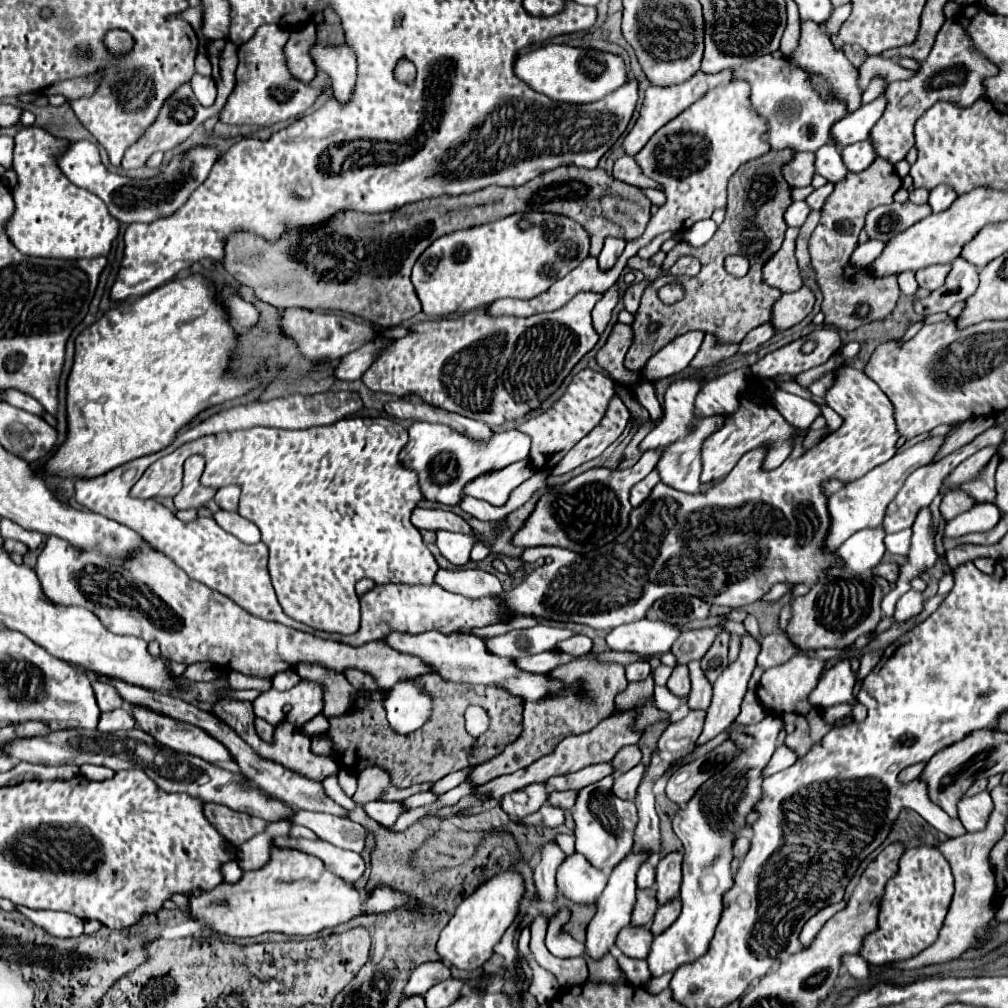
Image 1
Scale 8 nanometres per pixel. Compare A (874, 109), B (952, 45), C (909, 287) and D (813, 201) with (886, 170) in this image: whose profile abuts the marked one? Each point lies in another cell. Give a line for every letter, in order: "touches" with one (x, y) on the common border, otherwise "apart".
A: apart
B: touches (886, 160)
C: touches (898, 284)
D: touches (827, 196)

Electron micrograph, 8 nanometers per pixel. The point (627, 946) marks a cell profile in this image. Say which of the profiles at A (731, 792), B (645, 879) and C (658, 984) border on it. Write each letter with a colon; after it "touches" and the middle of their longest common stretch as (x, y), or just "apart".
A: touches (650, 946)
B: apart
C: apart

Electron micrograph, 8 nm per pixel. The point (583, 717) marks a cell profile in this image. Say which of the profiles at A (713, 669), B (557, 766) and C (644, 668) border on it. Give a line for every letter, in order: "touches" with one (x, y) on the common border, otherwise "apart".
A: apart
B: touches (511, 773)
C: touches (625, 675)

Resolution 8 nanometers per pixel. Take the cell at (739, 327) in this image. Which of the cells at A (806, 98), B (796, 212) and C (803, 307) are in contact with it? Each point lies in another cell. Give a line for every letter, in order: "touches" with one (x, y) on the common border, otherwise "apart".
A: touches (783, 149)
B: touches (784, 213)
C: touches (773, 306)

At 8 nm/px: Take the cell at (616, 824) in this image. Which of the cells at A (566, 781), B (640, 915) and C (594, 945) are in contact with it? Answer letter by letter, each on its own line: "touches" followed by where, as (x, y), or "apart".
A: touches (595, 781)
B: apart
C: touches (620, 861)

